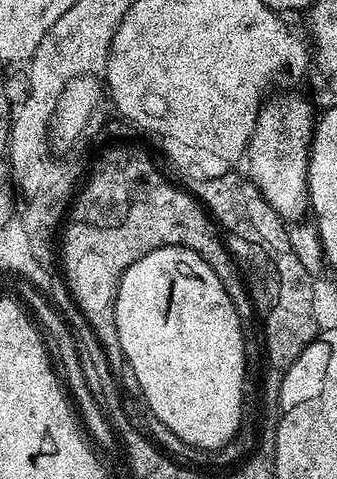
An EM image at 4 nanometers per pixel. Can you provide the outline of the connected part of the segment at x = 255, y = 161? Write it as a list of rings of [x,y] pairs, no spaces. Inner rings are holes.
[[[274,96],[263,103],[258,117],[254,123],[254,129],[250,135],[250,142],[246,145],[245,163],[250,163],[248,176],[255,187],[259,189],[263,199],[278,212],[282,220],[286,222],[298,222],[302,215],[308,212],[308,162],[310,161],[310,145],[314,142],[314,125],[316,123],[316,111],[302,96]]]

